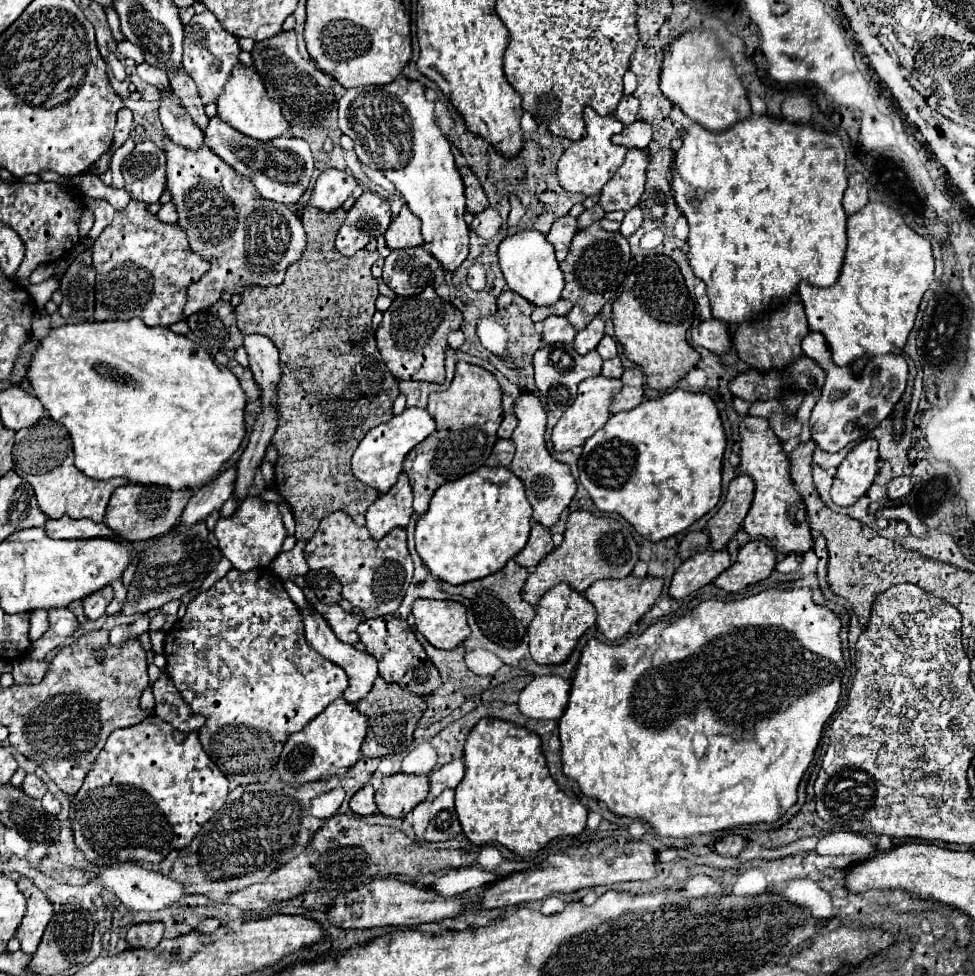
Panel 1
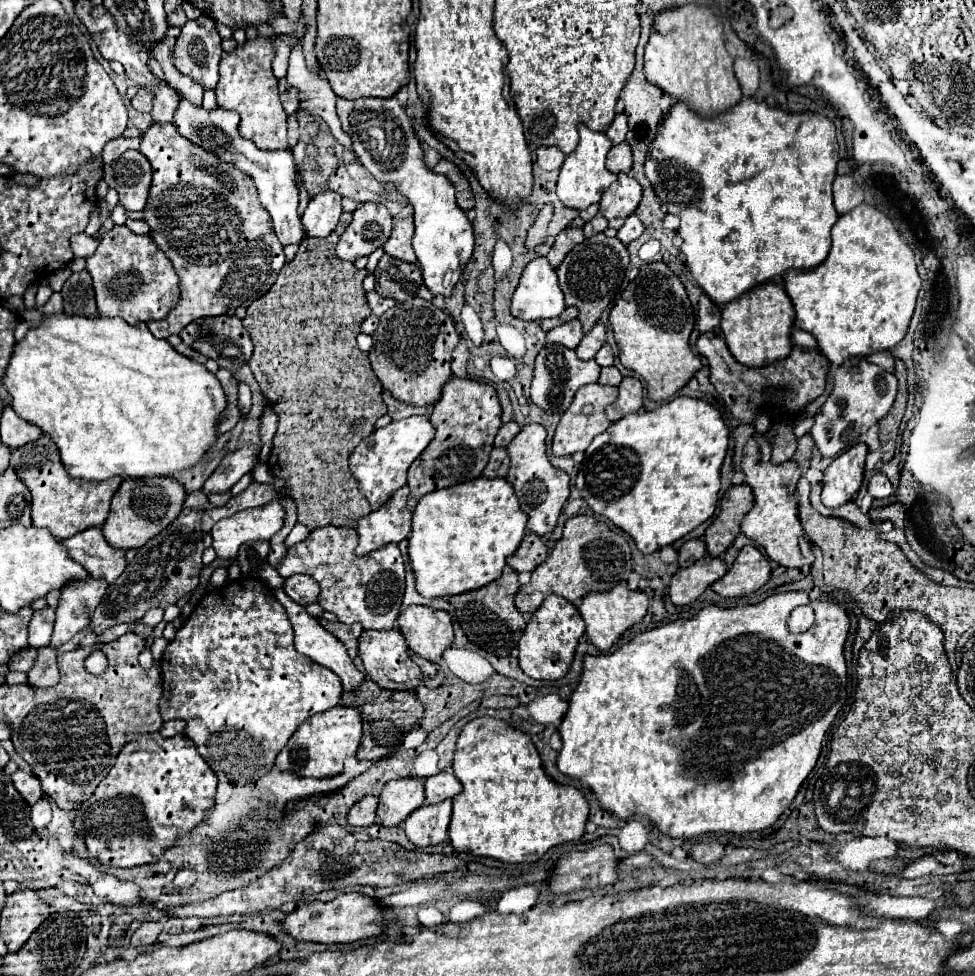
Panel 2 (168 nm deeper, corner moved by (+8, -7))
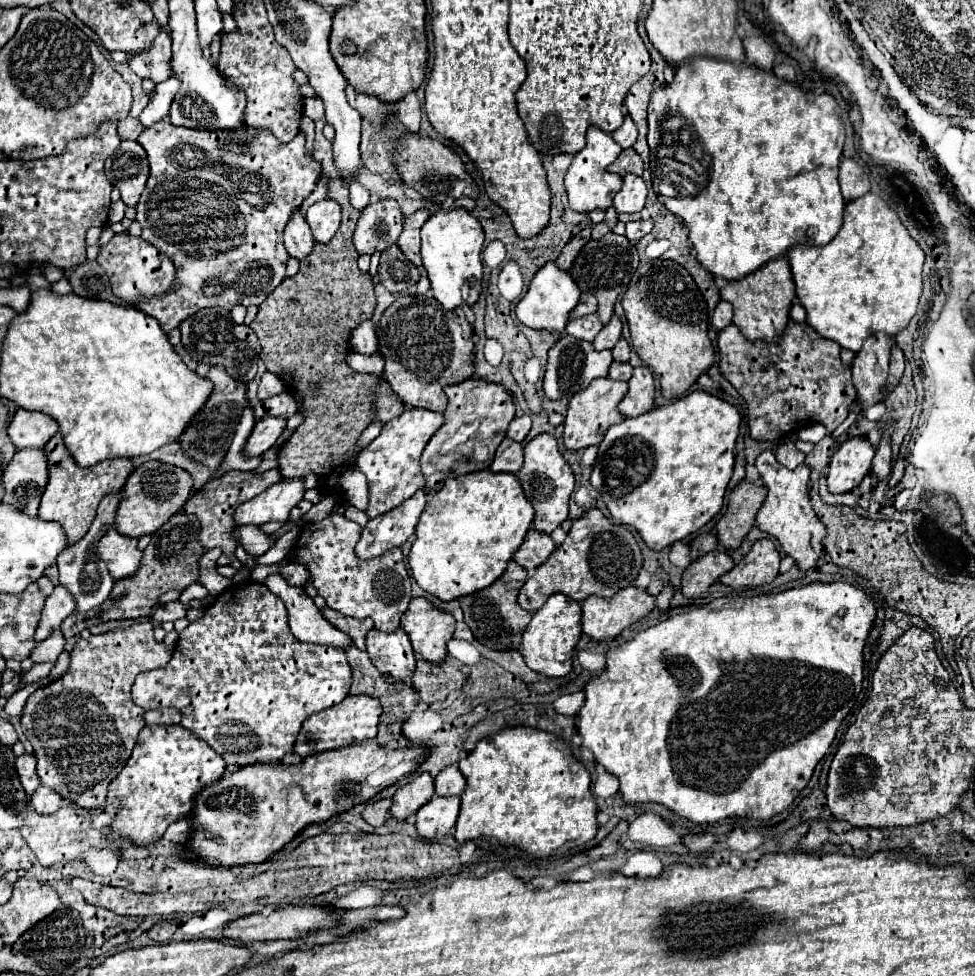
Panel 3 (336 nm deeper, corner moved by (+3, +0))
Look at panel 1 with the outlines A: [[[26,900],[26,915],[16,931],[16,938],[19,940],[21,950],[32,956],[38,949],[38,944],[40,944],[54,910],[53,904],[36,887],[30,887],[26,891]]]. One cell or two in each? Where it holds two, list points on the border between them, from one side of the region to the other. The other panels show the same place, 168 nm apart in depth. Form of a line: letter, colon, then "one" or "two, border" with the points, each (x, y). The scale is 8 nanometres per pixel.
A: one

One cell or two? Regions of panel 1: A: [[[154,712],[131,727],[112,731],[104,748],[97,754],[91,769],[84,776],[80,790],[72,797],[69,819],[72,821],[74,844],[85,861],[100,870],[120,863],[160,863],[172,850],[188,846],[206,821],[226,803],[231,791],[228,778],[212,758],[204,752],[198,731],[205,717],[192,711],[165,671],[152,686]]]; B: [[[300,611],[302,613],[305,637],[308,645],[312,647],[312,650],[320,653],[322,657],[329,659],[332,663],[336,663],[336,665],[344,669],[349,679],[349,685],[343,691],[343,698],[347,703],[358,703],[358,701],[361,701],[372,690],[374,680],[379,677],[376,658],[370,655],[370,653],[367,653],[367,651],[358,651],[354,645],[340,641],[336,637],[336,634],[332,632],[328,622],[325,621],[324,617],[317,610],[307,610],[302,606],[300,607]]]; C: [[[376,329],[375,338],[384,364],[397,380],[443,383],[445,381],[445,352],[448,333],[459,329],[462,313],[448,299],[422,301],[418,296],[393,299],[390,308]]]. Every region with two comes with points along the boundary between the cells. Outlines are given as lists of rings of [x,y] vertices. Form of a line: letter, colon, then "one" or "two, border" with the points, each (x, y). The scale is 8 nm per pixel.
A: two, border (152, 713), (157, 714), (182, 731), (194, 730), (196, 732)
B: one
C: one

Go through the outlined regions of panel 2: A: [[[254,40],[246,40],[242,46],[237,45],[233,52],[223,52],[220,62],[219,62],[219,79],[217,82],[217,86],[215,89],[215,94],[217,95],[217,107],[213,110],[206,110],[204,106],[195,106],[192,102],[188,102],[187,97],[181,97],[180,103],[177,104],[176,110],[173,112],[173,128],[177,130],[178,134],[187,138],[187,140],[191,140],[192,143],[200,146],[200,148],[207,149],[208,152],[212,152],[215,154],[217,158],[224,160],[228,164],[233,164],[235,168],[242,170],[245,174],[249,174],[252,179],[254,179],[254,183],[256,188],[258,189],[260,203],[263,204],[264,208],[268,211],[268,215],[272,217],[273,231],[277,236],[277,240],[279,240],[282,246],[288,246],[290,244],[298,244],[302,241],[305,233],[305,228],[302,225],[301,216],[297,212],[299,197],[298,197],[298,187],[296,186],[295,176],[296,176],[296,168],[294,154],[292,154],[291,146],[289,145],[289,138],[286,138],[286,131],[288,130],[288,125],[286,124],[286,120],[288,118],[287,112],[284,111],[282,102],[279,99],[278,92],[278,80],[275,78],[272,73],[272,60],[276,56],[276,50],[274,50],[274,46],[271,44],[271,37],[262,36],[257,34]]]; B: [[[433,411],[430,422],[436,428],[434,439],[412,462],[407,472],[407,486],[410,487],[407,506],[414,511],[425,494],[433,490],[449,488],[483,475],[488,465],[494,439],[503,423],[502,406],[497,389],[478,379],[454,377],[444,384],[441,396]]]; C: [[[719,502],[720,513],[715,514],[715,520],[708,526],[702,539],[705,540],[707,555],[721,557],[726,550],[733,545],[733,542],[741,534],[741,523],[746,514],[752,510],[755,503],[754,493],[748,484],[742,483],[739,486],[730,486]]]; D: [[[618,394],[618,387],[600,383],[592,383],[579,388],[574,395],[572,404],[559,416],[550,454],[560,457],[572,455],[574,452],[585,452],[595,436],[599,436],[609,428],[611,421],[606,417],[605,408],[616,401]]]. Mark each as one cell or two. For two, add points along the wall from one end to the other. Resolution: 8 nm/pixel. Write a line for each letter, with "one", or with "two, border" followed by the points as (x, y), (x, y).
A: two, border (217, 107), (233, 110), (240, 117), (238, 131), (261, 149), (290, 149)
B: one
C: one
D: one

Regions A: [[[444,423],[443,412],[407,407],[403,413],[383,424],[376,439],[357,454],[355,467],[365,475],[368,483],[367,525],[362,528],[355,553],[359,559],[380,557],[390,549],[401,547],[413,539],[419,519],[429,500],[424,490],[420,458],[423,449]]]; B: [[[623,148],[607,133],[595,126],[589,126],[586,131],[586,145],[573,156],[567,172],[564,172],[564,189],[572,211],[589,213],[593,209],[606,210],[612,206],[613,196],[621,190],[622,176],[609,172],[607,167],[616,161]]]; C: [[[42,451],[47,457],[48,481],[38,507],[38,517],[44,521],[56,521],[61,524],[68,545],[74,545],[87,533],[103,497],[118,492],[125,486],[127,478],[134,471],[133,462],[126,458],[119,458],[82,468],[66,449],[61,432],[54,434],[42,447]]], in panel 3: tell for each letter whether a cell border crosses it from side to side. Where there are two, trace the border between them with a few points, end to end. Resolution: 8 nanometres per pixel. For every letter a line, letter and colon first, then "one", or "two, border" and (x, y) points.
A: two, border (423, 489), (418, 489), (397, 506), (390, 508), (386, 512), (368, 518)
B: one
C: one

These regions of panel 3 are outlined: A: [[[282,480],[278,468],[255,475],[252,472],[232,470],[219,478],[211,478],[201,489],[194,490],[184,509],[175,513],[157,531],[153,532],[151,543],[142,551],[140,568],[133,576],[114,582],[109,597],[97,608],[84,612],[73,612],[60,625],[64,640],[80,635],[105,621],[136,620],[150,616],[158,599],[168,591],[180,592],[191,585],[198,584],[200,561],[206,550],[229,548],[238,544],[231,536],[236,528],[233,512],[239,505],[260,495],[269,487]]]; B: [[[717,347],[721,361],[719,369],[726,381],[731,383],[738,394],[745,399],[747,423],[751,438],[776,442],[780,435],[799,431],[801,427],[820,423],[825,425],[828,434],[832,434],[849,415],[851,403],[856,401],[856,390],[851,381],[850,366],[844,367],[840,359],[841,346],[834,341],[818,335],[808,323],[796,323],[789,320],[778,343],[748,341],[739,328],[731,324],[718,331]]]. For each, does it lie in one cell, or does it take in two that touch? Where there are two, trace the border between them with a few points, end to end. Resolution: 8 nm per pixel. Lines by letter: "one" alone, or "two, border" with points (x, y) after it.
A: two, border (182, 509), (187, 513), (192, 513), (200, 522), (198, 540), (206, 549)
B: one

